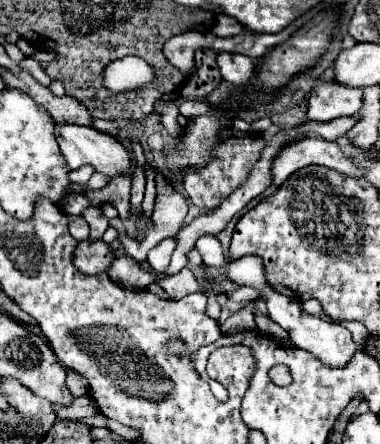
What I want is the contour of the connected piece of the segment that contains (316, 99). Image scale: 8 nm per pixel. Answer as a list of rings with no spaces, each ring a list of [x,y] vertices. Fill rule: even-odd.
[[[321,81],[309,95],[307,119],[331,121],[337,117],[353,115],[361,107],[361,97],[363,91],[359,91],[359,87],[347,87],[337,81]]]

